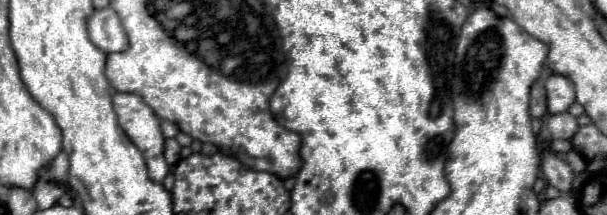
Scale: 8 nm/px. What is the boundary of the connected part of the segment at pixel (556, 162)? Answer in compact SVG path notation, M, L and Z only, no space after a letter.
M546 152L542 156L542 172L544 172L544 178L548 180L550 186L558 188L562 194L572 192L572 182L574 182L576 174L562 158L558 158L552 152Z

